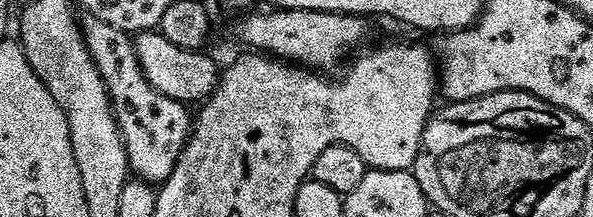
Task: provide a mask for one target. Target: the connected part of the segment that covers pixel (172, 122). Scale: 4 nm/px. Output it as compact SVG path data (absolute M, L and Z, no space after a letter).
M90 16L84 17L81 25L83 39L87 41L91 59L97 64L97 72L101 72L101 76L105 80L107 91L111 97L111 106L115 109L115 119L123 137L128 164L131 165L130 173L136 179L152 184L167 182L169 176L173 176L177 160L183 155L183 149L187 147L193 129L192 115L187 115L188 107L169 96L161 96L161 92L157 92L149 84L149 80L145 80L143 69L137 60L132 35Z

